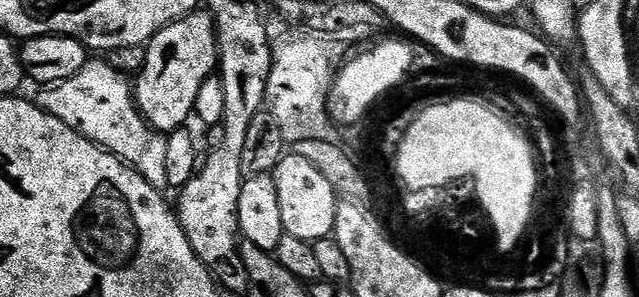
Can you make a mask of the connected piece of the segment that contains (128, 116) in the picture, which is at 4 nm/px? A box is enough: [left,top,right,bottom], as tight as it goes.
[34,59,168,191]

